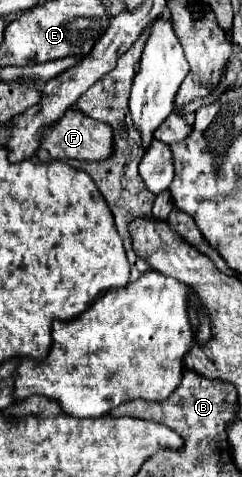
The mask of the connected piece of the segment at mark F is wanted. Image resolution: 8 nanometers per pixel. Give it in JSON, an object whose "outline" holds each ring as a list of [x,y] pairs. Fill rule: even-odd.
{"outline":[[[72,107],[56,125],[42,131],[42,143],[36,151],[38,159],[44,163],[50,161],[66,161],[66,159],[78,159],[78,161],[104,161],[114,153],[114,139],[112,129],[108,123],[100,123],[96,119],[90,119],[82,115],[76,107]]]}

